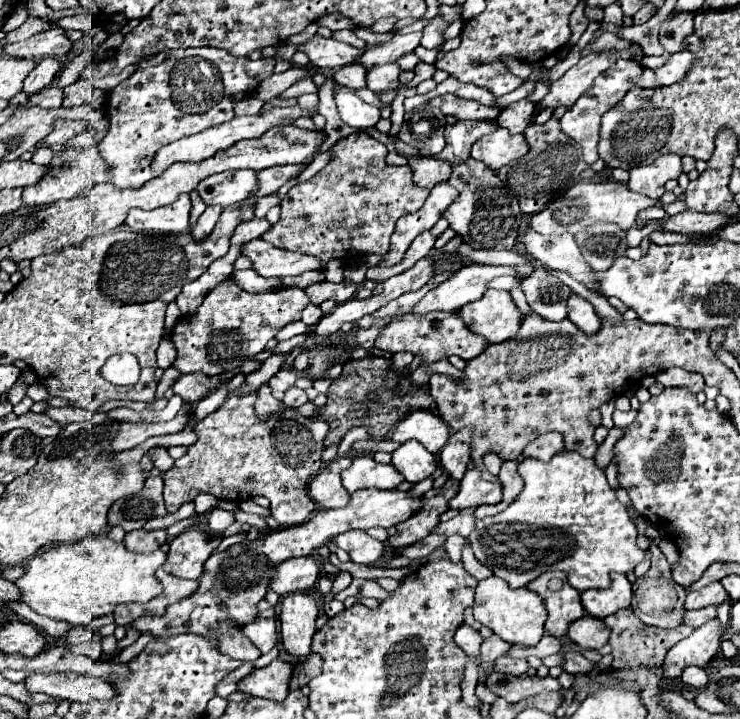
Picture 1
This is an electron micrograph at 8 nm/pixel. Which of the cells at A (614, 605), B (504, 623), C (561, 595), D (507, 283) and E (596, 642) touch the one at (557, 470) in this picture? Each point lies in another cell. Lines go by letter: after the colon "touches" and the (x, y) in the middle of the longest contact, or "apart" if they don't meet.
A: touches (607, 586)
B: touches (508, 583)
C: touches (555, 570)
D: apart
E: apart

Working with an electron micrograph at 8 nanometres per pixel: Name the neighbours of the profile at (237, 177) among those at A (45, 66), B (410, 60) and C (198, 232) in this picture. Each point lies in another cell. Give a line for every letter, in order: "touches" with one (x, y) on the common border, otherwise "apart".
A: apart
B: apart
C: touches (215, 204)

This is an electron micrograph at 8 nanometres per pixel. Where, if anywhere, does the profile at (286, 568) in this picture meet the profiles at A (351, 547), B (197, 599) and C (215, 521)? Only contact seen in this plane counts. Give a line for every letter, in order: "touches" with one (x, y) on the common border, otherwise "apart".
A: apart
B: touches (285, 560)
C: apart

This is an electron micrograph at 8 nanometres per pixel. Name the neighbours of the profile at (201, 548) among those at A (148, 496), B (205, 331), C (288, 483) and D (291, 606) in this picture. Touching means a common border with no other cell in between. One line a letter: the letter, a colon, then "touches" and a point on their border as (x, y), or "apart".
A: apart
B: apart
C: apart
D: apart

